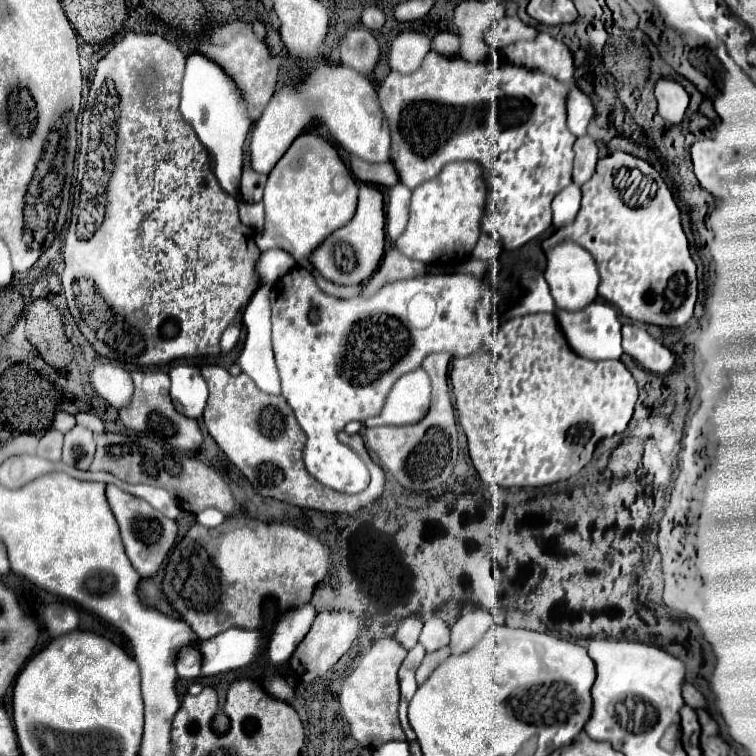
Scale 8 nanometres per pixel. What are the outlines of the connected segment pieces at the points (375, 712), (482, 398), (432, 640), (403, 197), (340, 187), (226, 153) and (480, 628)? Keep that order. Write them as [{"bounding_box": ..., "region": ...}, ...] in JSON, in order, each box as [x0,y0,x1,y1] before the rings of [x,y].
[{"bounding_box":[340,637,408,749],"region":[[[396,637],[378,639],[372,645],[372,649],[362,657],[354,673],[342,685],[342,693],[340,693],[342,713],[350,723],[352,737],[364,747],[374,749],[376,745],[388,741],[406,739],[398,721],[398,669],[406,653],[408,651],[396,641]]]},{"bounding_box":[449,313,638,489],"region":[[[552,313],[508,319],[498,333],[486,339],[480,351],[466,359],[454,359],[449,378],[456,398],[458,423],[467,437],[472,463],[484,483],[504,489],[544,487],[574,477],[592,461],[598,441],[622,435],[628,429],[638,401],[636,379],[622,361],[588,361],[578,357]]]},{"bounding_box":[420,617,450,653],"region":[[[432,617],[424,623],[424,629],[422,629],[422,635],[420,635],[420,643],[424,645],[424,649],[428,653],[440,649],[440,647],[446,647],[450,641],[450,627],[438,619],[438,617]]]},{"bounding_box":[386,183,412,241],"region":[[[396,183],[390,189],[388,195],[388,209],[386,209],[386,233],[392,241],[404,233],[404,225],[408,223],[408,201],[410,201],[412,191],[404,187],[402,183]]]},{"bounding_box":[256,133,358,261],"region":[[[302,133],[270,171],[264,187],[266,223],[256,235],[256,245],[262,249],[284,249],[296,261],[304,261],[316,251],[322,241],[336,229],[344,227],[356,211],[358,185],[336,147],[324,137]]]},{"bounding_box":[180,53,252,193],"region":[[[198,53],[190,55],[182,79],[180,113],[186,119],[186,123],[192,125],[204,147],[212,153],[214,173],[222,189],[226,193],[236,193],[240,189],[240,177],[242,177],[242,147],[252,125],[246,113],[244,99],[236,89],[236,83],[214,61]]]},{"bounding_box":[450,609,502,655],"region":[[[476,609],[462,615],[452,627],[452,641],[450,641],[452,653],[454,655],[466,653],[468,649],[472,649],[472,645],[476,645],[476,641],[480,641],[480,637],[484,637],[484,633],[494,623],[500,623],[500,621],[502,621],[500,617],[484,609]]]}]

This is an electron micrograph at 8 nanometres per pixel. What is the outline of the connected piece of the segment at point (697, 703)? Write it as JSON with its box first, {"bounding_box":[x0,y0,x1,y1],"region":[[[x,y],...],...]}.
{"bounding_box":[684,683,708,709],"region":[[[686,683],[686,687],[684,687],[684,701],[686,701],[692,709],[706,709],[706,705],[708,705],[706,697],[702,695],[702,691],[700,691],[698,687],[690,685],[690,683]]]}

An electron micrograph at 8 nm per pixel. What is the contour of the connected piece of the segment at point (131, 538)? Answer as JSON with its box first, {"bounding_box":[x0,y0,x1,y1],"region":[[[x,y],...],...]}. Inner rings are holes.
{"bounding_box":[106,485,178,579],"region":[[[108,485],[106,487],[106,497],[110,503],[110,509],[120,525],[120,533],[122,533],[122,541],[126,547],[126,555],[132,563],[132,567],[138,571],[138,575],[142,579],[148,579],[152,575],[158,573],[160,565],[164,563],[168,551],[172,549],[176,535],[178,535],[178,527],[172,519],[164,517],[160,511],[152,509],[152,505],[140,501],[138,497],[132,497],[128,493],[124,493],[122,489],[118,489],[116,485]]]}

